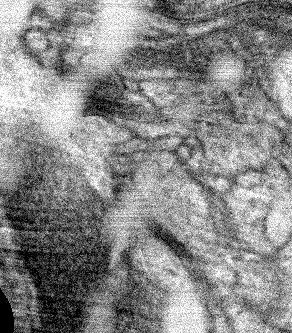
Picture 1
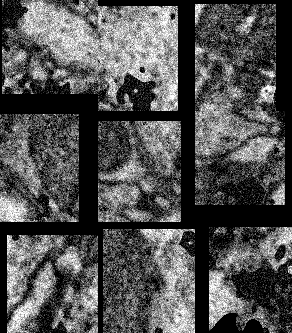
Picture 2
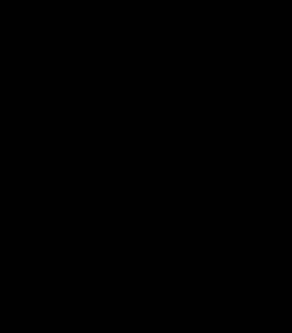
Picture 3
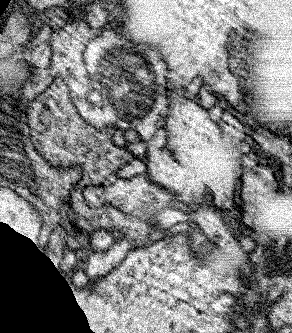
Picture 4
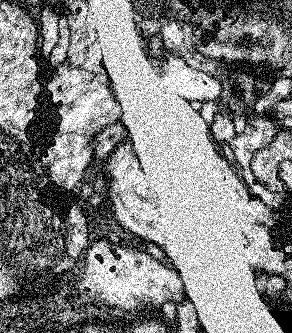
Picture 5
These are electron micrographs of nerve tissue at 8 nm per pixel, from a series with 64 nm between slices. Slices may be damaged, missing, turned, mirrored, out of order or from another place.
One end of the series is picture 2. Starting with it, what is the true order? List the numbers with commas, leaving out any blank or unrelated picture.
2, 4, 1, 5

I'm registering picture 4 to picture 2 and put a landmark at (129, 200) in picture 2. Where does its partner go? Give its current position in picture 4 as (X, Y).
(73, 32)

